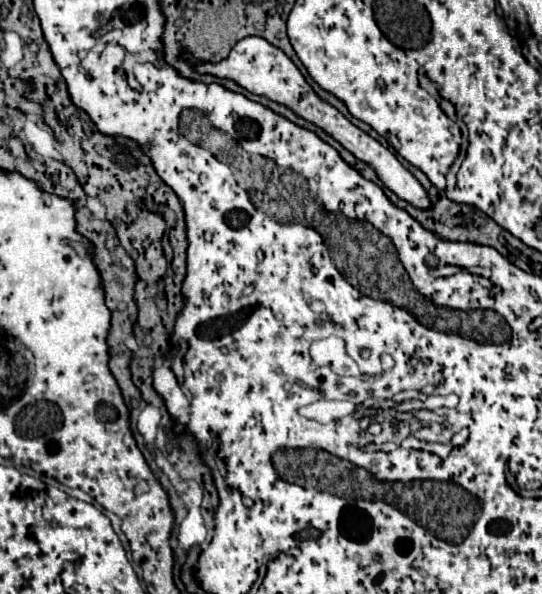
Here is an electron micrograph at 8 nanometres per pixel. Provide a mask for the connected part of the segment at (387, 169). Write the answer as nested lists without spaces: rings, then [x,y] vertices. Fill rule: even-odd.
[[[250,36],[250,38],[244,38],[240,40],[228,60],[220,62],[220,64],[200,64],[196,68],[200,74],[204,72],[212,72],[220,78],[230,78],[234,82],[238,82],[240,86],[244,86],[246,90],[250,90],[252,94],[258,94],[258,96],[266,96],[274,102],[280,102],[280,104],[286,104],[288,108],[292,108],[296,114],[300,114],[302,118],[306,118],[308,122],[320,126],[322,130],[326,130],[332,138],[336,138],[346,150],[350,150],[358,160],[370,164],[380,180],[392,190],[396,192],[402,200],[408,200],[412,204],[416,204],[418,208],[428,208],[428,196],[424,192],[424,188],[420,186],[420,182],[398,162],[398,158],[386,148],[382,146],[378,140],[374,140],[372,136],[368,136],[366,132],[362,132],[360,128],[356,128],[348,118],[344,118],[344,114],[340,110],[336,110],[332,104],[324,102],[314,90],[312,86],[306,82],[306,78],[302,76],[302,72],[294,66],[294,62],[276,46],[272,46],[268,40],[264,38],[258,38],[258,36]]]

